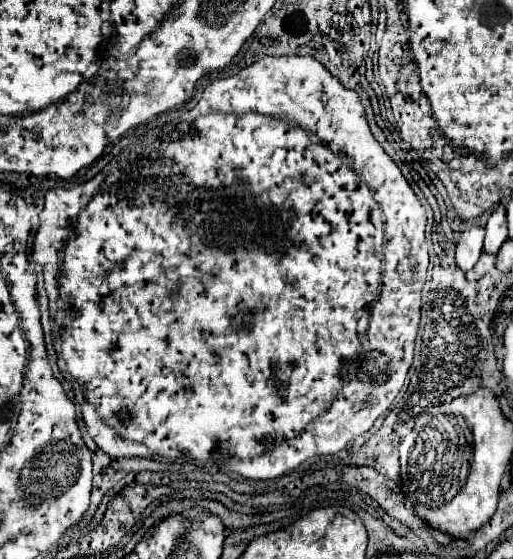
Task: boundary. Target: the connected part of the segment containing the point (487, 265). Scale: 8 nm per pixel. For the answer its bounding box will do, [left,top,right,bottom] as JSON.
[467,253,495,281]

